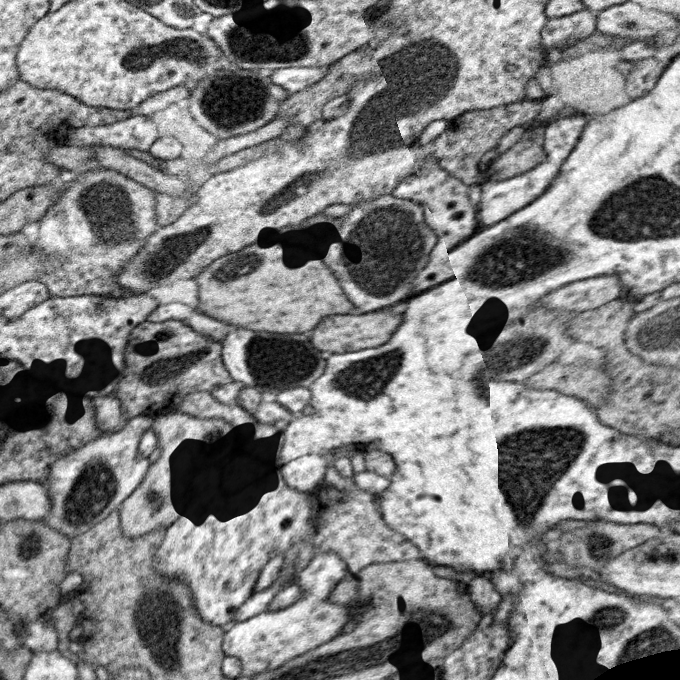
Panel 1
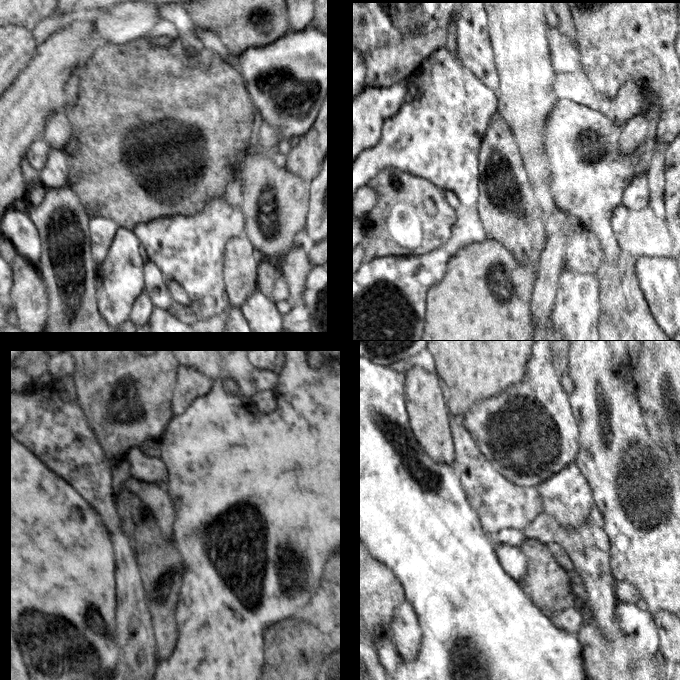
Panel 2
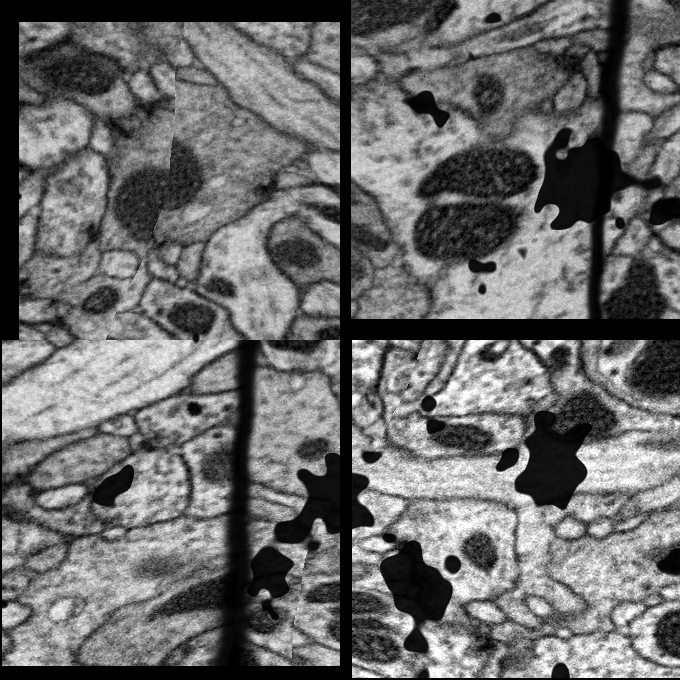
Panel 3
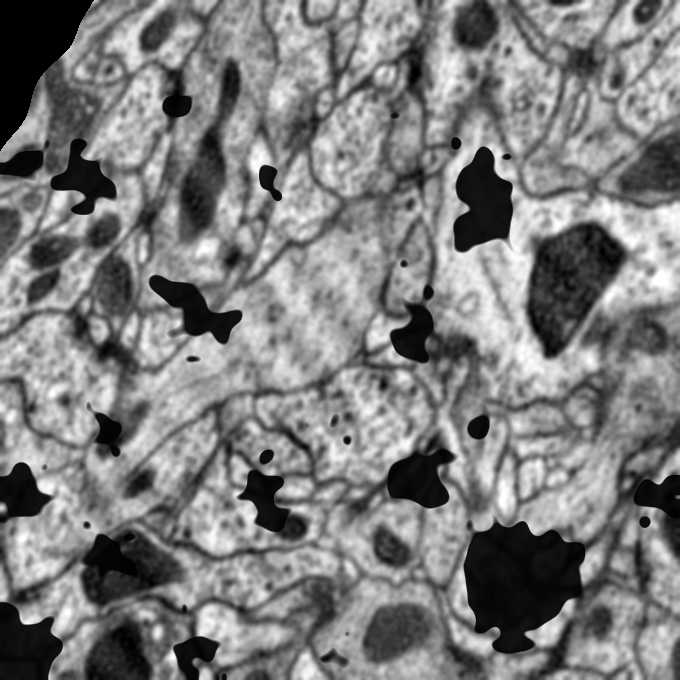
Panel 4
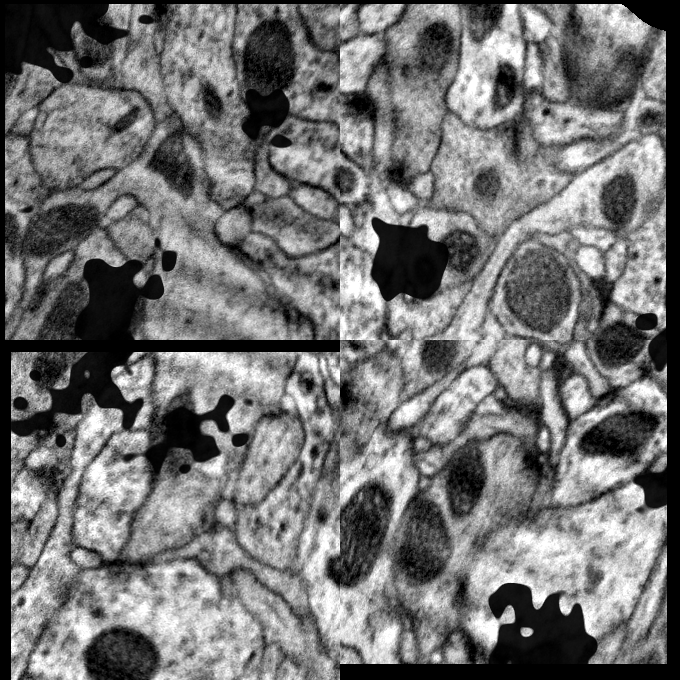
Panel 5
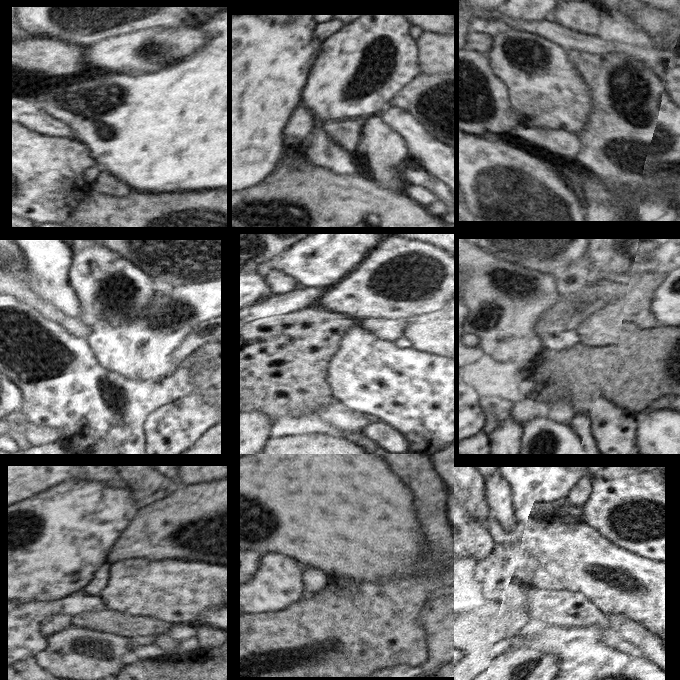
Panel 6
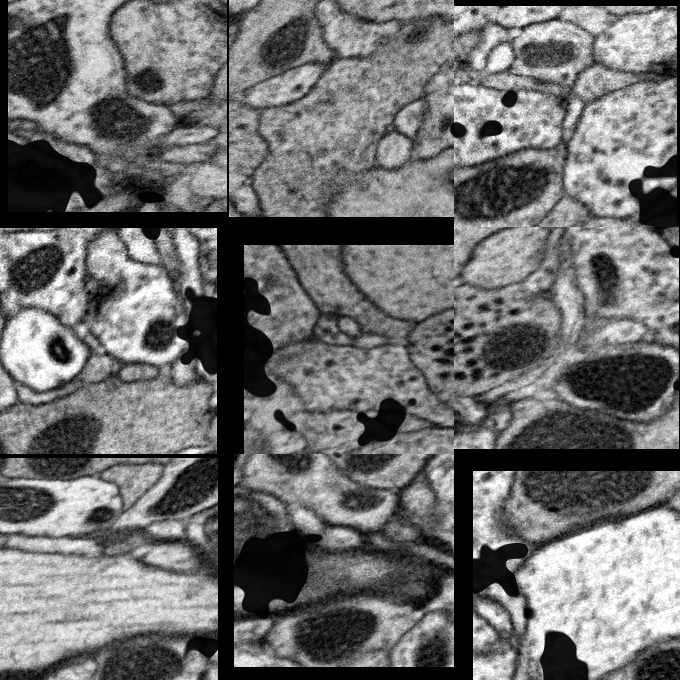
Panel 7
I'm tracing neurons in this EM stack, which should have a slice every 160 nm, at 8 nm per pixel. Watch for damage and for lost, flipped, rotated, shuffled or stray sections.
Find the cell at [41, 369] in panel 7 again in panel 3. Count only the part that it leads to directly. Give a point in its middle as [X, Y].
[260, 300]

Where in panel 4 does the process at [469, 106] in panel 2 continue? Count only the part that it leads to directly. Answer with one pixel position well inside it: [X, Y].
[219, 518]

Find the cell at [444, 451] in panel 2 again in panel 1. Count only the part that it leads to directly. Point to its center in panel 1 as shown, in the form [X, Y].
[339, 332]

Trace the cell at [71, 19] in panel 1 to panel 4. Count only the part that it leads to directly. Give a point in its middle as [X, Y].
[55, 271]

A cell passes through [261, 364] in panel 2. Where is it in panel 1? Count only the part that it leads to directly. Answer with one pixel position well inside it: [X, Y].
[304, 472]

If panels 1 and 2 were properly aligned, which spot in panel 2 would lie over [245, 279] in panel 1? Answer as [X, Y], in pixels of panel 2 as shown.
[484, 278]

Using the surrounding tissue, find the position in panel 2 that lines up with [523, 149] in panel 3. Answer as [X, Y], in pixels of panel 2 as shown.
[225, 515]

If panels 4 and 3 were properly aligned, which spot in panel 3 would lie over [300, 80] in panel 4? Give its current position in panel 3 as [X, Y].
[104, 575]

